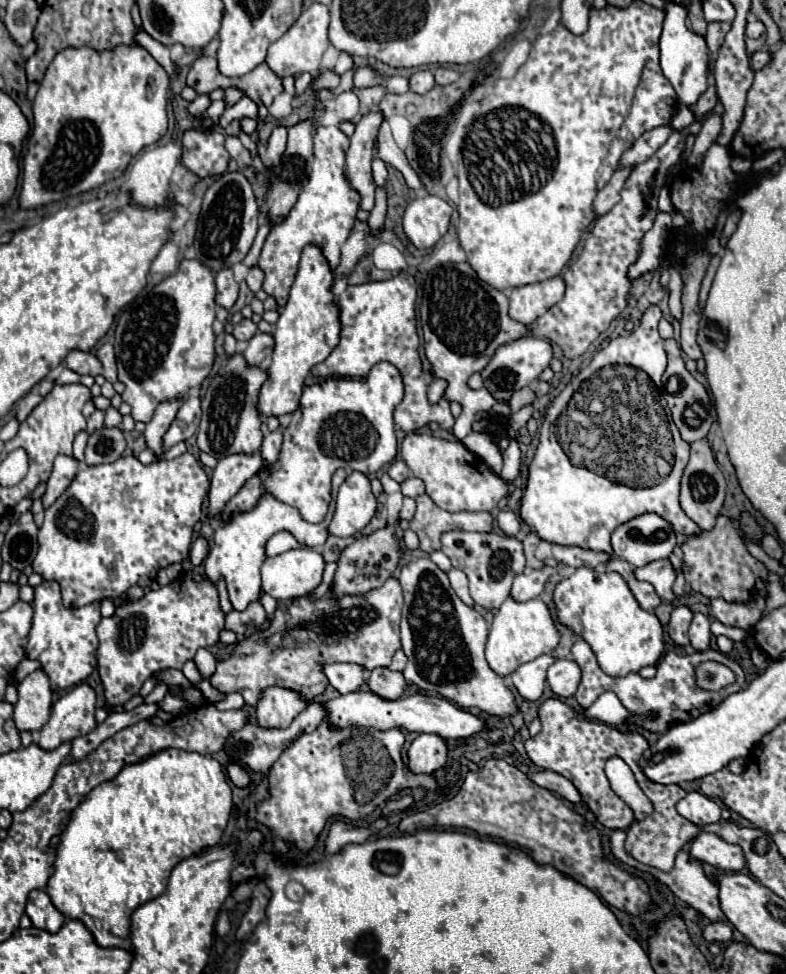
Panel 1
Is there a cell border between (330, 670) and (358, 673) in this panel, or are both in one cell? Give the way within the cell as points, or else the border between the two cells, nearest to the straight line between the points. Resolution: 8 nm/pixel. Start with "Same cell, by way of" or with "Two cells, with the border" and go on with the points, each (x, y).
Same cell, by way of (345, 670)

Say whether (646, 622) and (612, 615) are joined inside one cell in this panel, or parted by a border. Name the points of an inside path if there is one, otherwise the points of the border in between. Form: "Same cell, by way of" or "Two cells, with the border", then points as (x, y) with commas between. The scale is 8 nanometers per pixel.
Same cell, by way of (629, 620)

